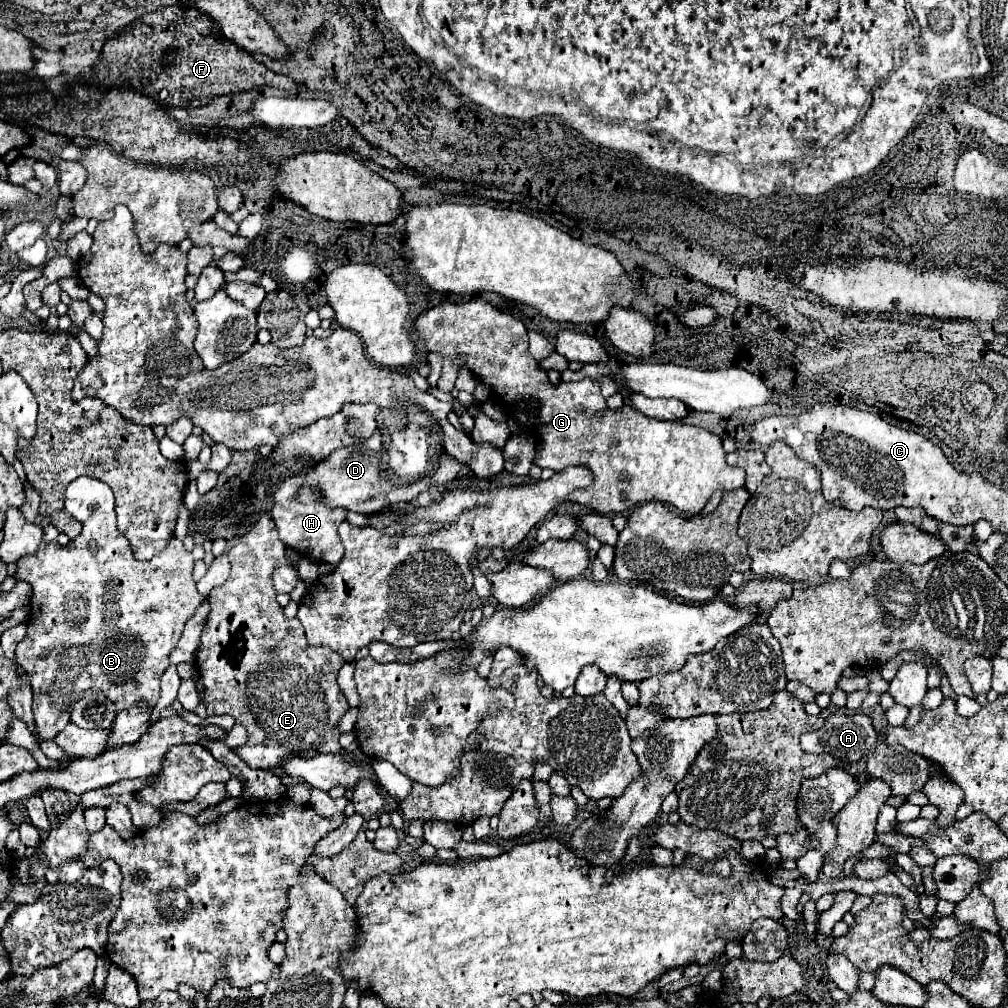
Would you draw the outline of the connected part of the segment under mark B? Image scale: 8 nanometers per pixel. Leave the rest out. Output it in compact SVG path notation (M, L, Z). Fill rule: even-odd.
M81 476L77 480L73 480L69 486L67 486L67 492L65 492L65 508L73 514L73 518L77 518L79 522L83 522L83 530L81 534L71 540L67 546L59 546L57 542L51 542L51 544L41 544L39 550L31 556L23 556L23 560L17 562L17 578L19 580L27 580L33 588L33 598L31 598L31 618L29 618L29 628L27 628L27 634L25 638L17 644L17 650L15 650L15 660L25 668L25 672L31 674L31 688L33 688L33 716L35 716L35 724L37 724L37 732L41 738L55 738L71 720L71 704L75 704L77 700L83 698L85 692L89 690L111 690L111 700L113 704L117 706L117 712L121 710L127 710L139 702L145 702L149 708L153 708L161 696L161 688L159 688L159 682L161 682L161 676L163 672L169 668L169 652L177 646L179 638L181 638L181 632L183 632L183 626L185 622L193 616L195 608L201 604L203 596L197 594L195 590L195 582L191 578L191 572L193 572L193 554L187 552L183 548L183 542L173 538L171 544L159 552L157 556L153 556L151 560L137 560L131 552L131 546L127 544L127 540L117 532L115 528L115 512L113 512L113 492L107 484L103 484L101 480L95 480L95 478L89 478L89 476Z

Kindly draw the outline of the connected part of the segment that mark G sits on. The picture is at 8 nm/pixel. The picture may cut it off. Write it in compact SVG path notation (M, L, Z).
M471 300L465 304L439 304L427 312L423 312L415 322L417 332L427 344L429 352L439 352L445 356L445 368L441 374L441 380L437 382L437 388L441 392L451 392L455 386L459 360L457 356L465 356L467 368L477 374L487 386L491 386L493 398L511 412L511 406L517 406L521 402L535 400L541 406L541 412L537 416L539 426L539 456L533 460L541 468L551 468L555 472L561 472L567 466L589 466L593 470L595 482L593 486L585 490L575 490L569 500L589 506L597 512L625 512L631 510L643 502L667 502L673 504L677 510L687 514L699 514L707 502L711 500L715 490L731 492L735 488L743 488L745 472L739 466L729 466L725 460L725 450L721 444L721 438L709 430L679 424L679 422L663 422L655 418L643 416L639 410L631 406L623 406L619 410L611 410L605 404L605 398L601 396L599 384L595 380L579 380L579 382L559 382L559 386L553 386L547 378L547 372L543 372L537 364L537 360L529 354L529 340L527 340L527 328L521 320L517 320L511 314L499 312L491 304L483 300Z

